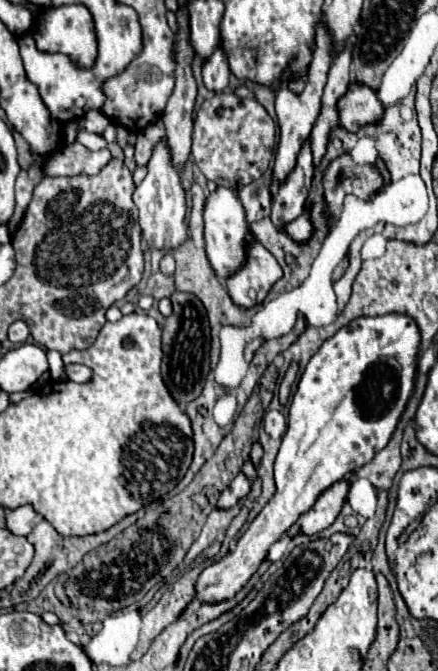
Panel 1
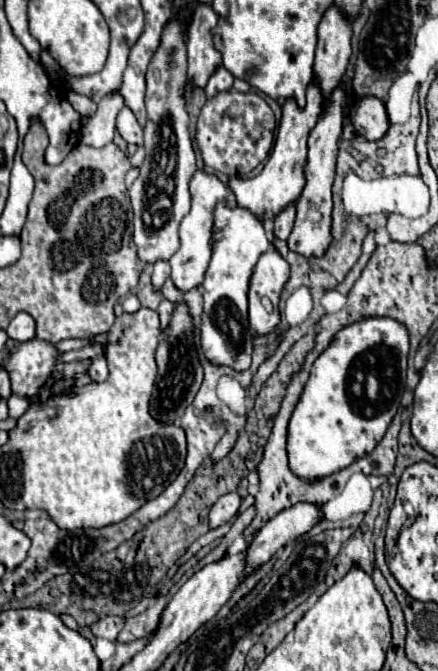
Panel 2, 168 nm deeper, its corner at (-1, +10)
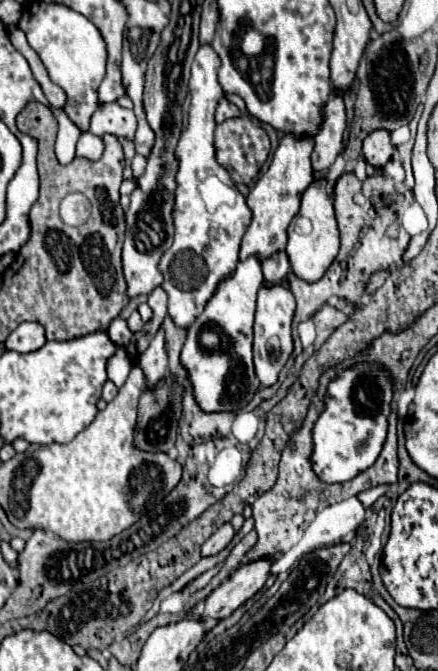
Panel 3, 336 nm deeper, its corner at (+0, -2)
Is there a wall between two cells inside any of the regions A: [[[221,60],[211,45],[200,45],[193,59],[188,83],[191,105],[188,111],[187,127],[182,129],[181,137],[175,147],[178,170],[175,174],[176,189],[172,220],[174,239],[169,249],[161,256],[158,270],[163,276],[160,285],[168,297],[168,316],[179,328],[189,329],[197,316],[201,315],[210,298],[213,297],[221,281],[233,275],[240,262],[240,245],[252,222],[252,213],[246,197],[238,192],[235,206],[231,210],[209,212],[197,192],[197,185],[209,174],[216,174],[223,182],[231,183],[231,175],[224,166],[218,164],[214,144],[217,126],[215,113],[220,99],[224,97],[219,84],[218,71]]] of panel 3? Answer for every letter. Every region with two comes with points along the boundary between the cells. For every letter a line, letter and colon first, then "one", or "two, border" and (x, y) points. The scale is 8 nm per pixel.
A: one

